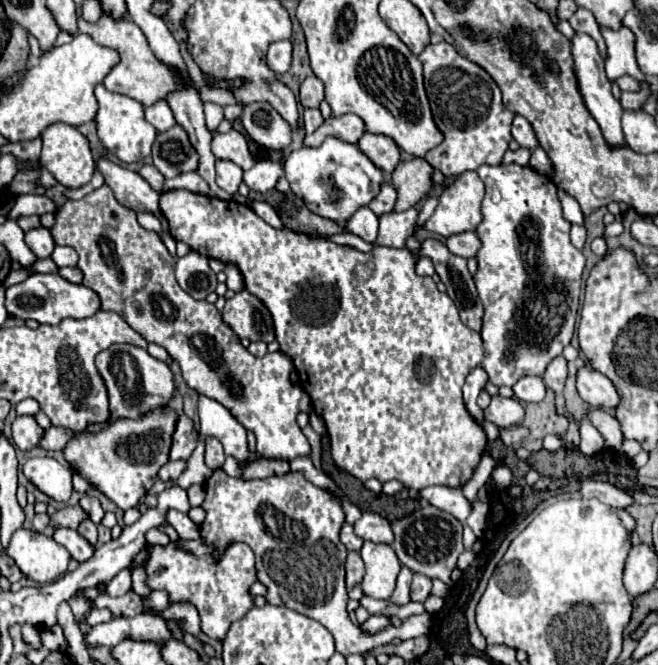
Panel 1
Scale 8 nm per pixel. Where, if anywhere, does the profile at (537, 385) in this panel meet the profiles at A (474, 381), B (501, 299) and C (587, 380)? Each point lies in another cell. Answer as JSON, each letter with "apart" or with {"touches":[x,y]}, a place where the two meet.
{"A":"apart","B":{"touches":[524,376]},"C":"apart"}

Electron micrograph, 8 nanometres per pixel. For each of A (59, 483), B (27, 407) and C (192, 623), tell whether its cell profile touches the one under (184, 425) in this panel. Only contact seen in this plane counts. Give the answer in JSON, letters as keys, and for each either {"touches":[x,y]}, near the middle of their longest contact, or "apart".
{"A":"apart","B":"apart","C":"apart"}

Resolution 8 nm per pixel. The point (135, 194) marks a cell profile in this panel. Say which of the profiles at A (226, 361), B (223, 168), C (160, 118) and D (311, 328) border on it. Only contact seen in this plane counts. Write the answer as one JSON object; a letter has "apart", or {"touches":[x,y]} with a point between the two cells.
{"A":{"touches":[118,200]},"B":"apart","C":"apart","D":{"touches":[158,204]}}

